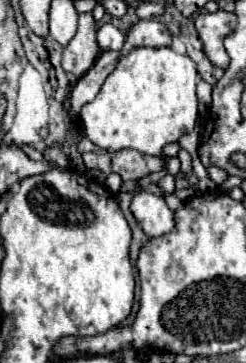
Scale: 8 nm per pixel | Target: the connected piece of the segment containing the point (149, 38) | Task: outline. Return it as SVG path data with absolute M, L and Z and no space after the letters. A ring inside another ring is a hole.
M140 19L126 31L126 41L130 41L134 47L168 47L172 43L172 35L164 23L156 19Z

